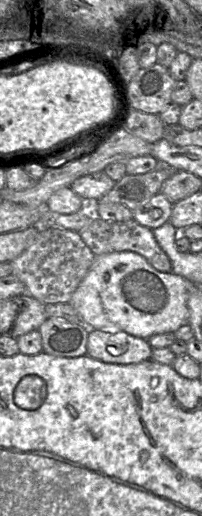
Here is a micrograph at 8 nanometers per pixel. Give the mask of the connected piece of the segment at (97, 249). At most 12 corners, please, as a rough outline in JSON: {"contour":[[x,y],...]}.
{"contour":[[92,215],[79,234],[94,255],[132,251],[156,270],[171,261],[134,219]]}

